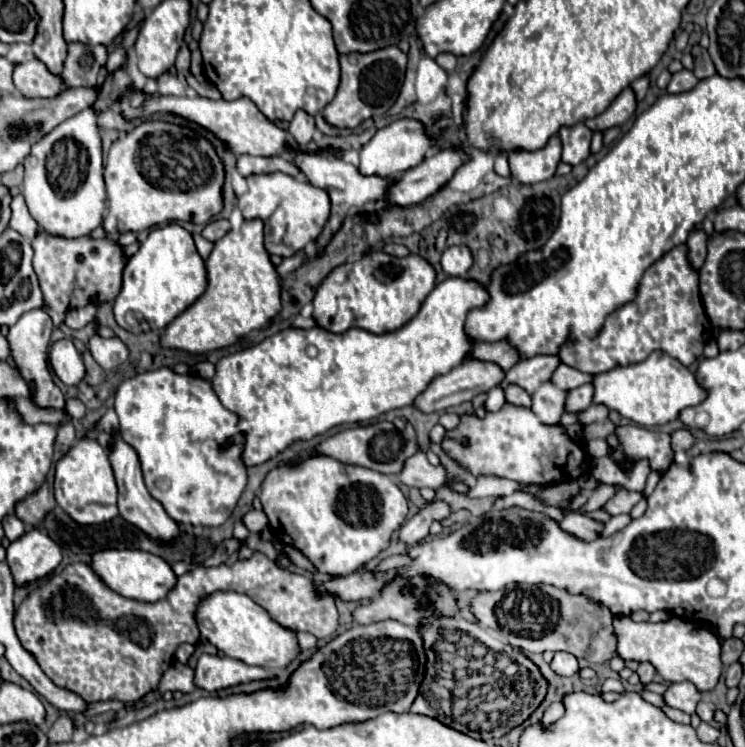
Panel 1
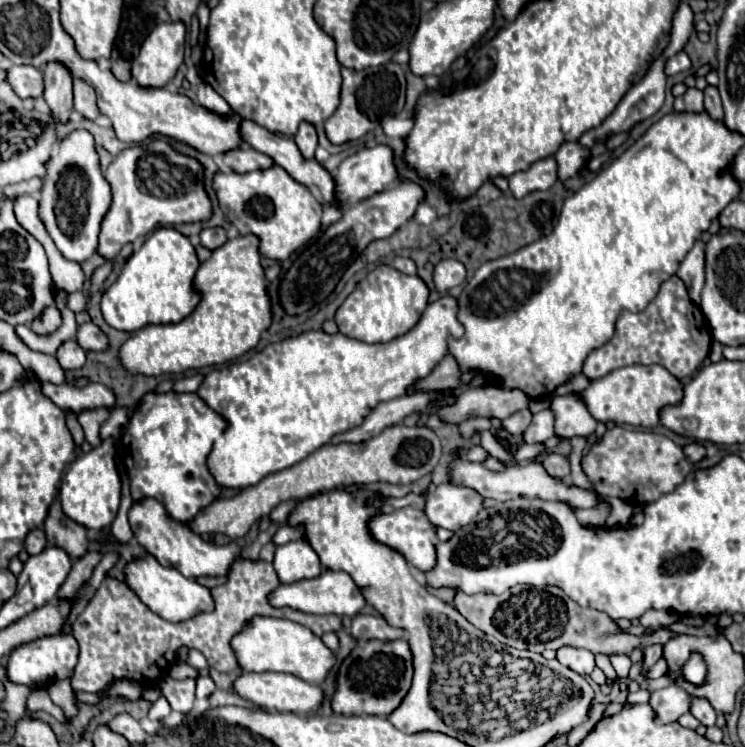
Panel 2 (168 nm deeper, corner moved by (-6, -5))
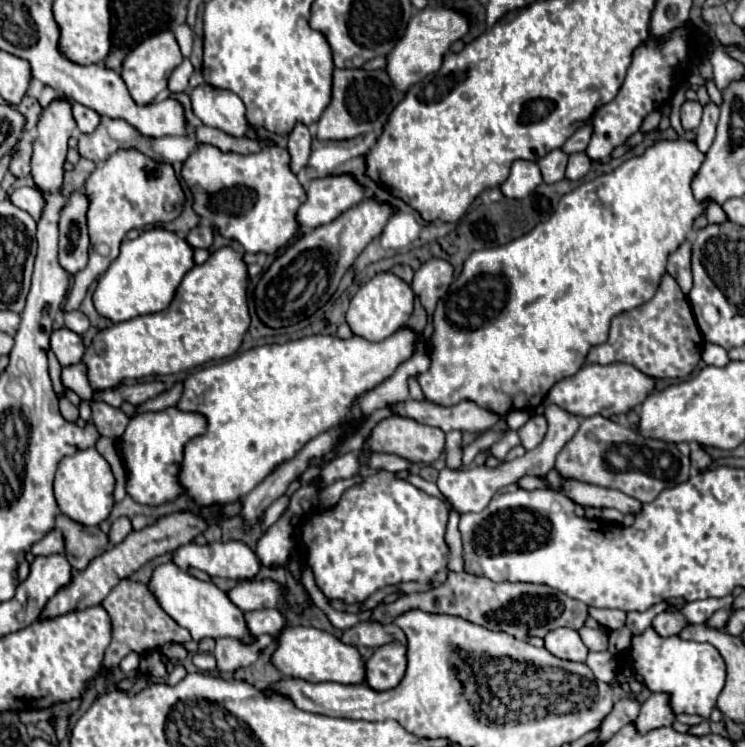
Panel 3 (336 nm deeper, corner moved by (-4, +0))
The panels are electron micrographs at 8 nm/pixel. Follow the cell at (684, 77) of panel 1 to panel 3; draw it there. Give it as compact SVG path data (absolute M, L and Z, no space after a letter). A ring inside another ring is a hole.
M684 101L680 107L680 119L684 129L696 129L702 117L702 105L698 101Z

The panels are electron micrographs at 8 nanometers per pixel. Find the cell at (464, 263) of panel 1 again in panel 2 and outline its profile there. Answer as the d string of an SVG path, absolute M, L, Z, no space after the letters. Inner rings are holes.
M440 260L434 268L434 288L446 292L448 288L458 286L466 278L466 268L458 260Z

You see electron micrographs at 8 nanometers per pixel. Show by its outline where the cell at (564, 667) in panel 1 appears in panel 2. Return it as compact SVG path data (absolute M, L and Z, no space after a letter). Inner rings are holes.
M562 646L556 650L556 660L564 666L568 666L570 670L582 674L582 676L590 676L590 672L594 670L594 654L586 648L572 648L572 646Z

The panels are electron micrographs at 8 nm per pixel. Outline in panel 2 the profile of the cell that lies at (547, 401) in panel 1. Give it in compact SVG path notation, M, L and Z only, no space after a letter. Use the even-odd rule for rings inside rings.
M544 408L542 412L532 416L530 426L522 434L522 442L524 444L536 444L536 442L546 442L552 436L554 436L552 412L548 412L548 408Z

